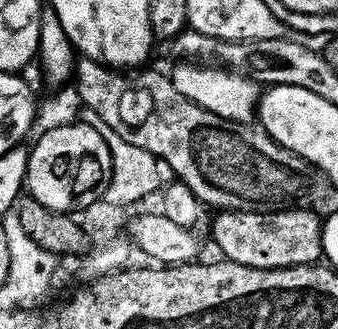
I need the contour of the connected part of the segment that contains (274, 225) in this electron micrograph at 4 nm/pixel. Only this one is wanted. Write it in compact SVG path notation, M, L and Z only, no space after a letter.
M306 206L256 212L219 211L214 240L225 259L253 268L291 268L317 264L322 256L322 220Z

